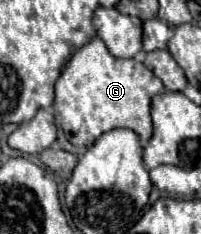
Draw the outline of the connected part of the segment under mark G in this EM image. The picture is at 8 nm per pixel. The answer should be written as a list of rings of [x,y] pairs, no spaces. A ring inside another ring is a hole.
[[[93,38],[73,54],[55,84],[55,120],[65,138],[79,148],[87,150],[101,134],[115,128],[129,128],[147,142],[153,134],[151,126],[151,98],[165,92],[163,82],[141,62],[121,60],[109,54],[101,38]]]

